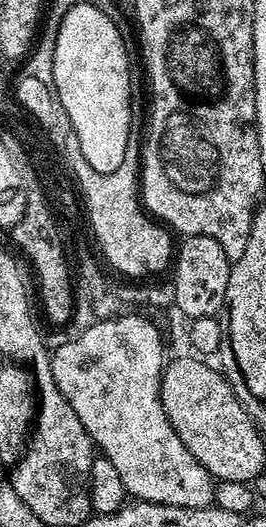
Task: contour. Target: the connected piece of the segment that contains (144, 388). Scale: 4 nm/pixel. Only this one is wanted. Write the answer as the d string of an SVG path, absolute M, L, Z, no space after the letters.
M121 313L119 316L108 318L104 321L97 321L91 325L85 325L84 331L77 338L72 338L69 342L61 344L57 350L51 351L52 371L54 372L54 384L58 384L58 392L62 392L62 396L66 396L66 400L70 404L70 408L74 408L74 416L78 416L78 420L82 420L82 428L86 428L86 432L92 437L93 443L98 447L99 453L110 460L110 464L114 464L118 476L122 476L122 484L127 488L129 495L133 499L142 502L153 502L154 504L170 504L171 506L181 506L182 508L206 508L213 505L216 496L216 482L208 469L202 464L198 464L198 460L194 460L194 456L190 452L190 448L186 448L186 444L182 444L182 440L178 436L178 432L174 432L174 428L170 424L170 420L166 416L166 412L162 408L162 400L160 399L160 378L164 374L166 365L166 342L162 337L160 339L160 330L148 318L139 318L136 314Z

